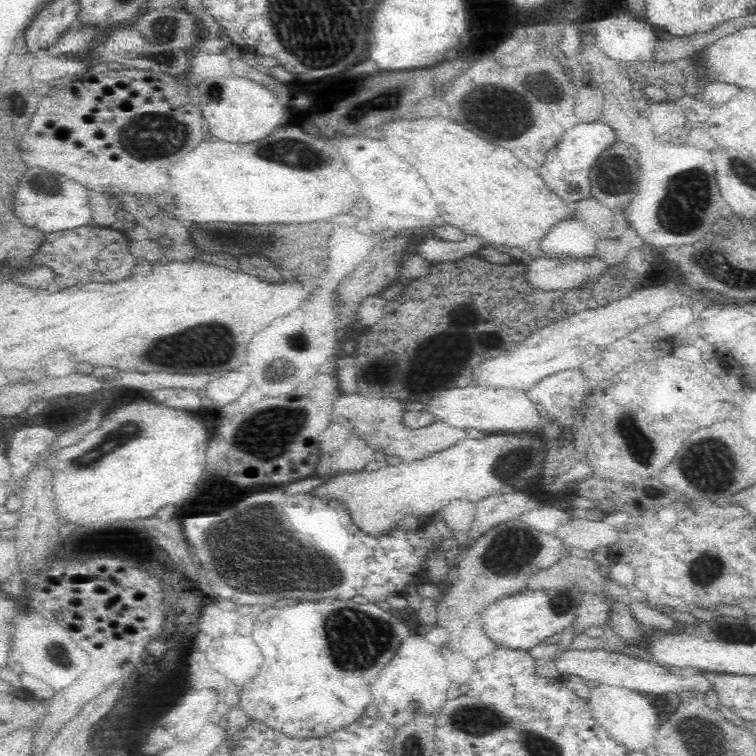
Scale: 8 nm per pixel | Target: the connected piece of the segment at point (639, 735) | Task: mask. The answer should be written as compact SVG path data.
M599 682L590 688L588 694L588 708L596 722L616 740L624 742L630 750L640 750L648 748L653 742L654 730L658 726L658 714L656 708L650 704L655 698L649 694L632 690L624 686L615 684L604 684Z

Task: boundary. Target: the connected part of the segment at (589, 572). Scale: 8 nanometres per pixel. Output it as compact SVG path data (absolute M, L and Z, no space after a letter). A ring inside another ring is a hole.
M569 551L552 566L538 568L536 572L526 576L524 586L530 589L567 586L572 582L579 582L586 593L606 592L609 587L602 582L602 572L598 562L590 556L598 552L589 551L586 558L570 555Z

